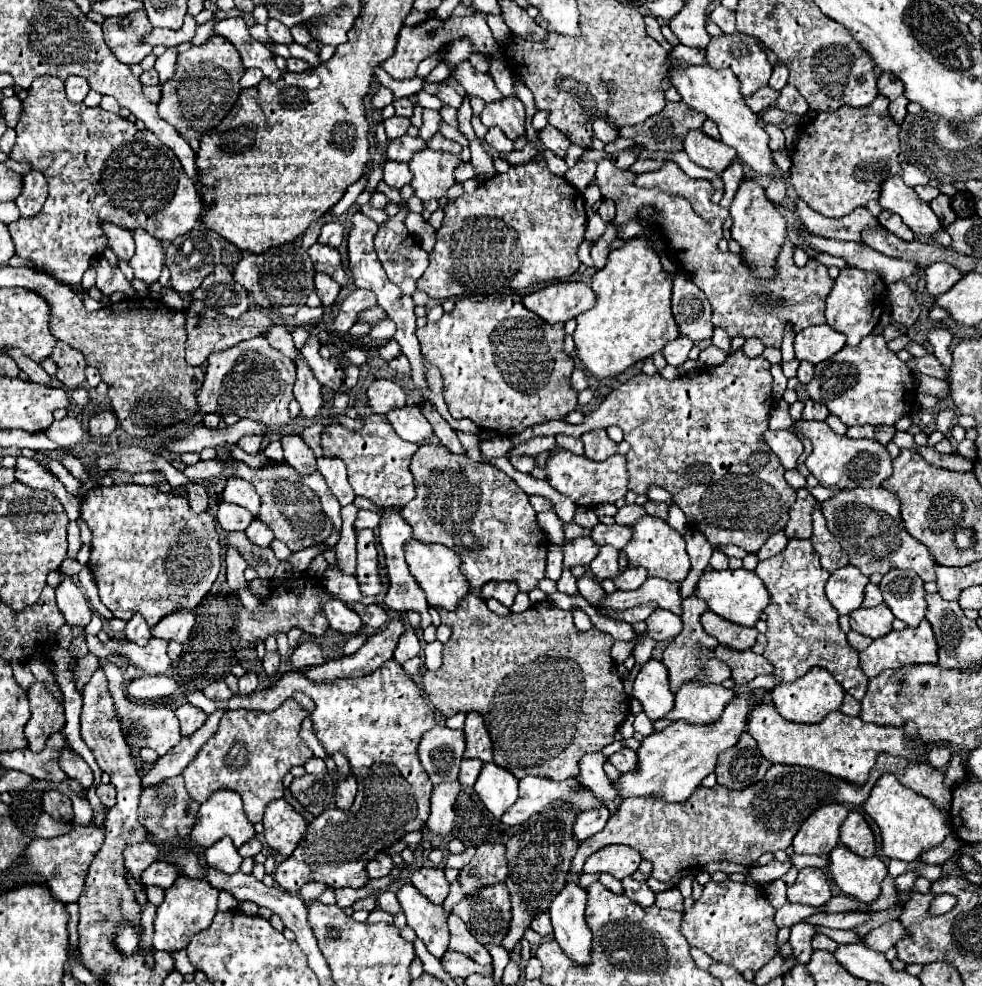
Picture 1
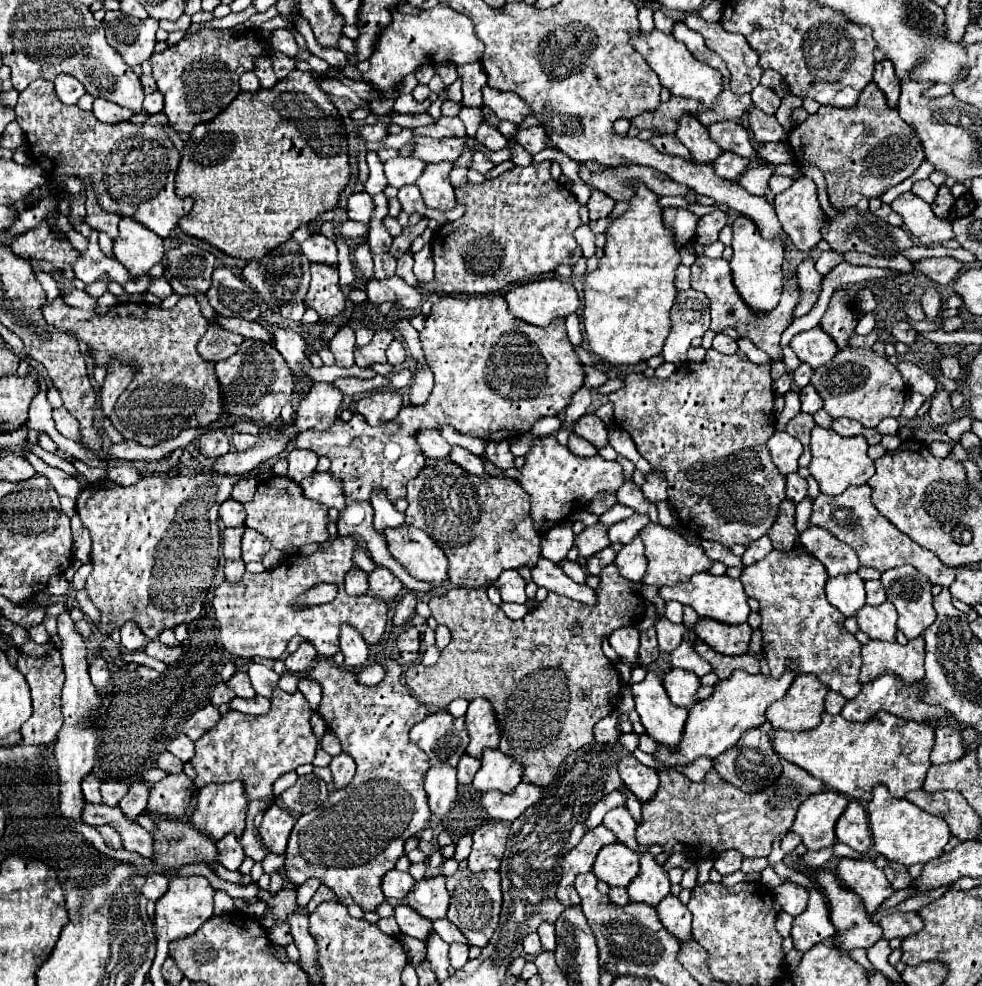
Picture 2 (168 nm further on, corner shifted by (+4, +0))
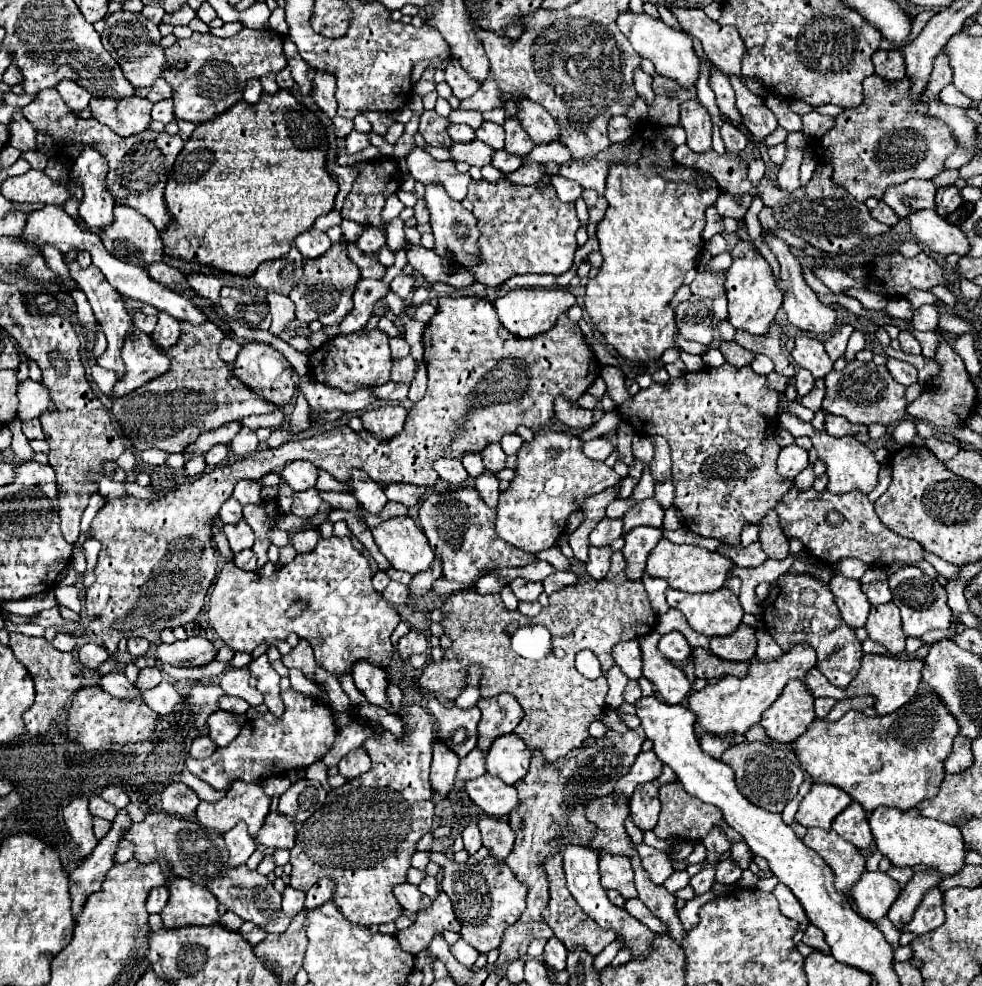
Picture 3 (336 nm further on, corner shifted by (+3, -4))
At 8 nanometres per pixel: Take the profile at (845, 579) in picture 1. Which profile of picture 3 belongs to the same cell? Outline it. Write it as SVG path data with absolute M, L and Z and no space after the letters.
M832 576L830 590L832 590L834 602L842 614L842 620L850 628L864 626L868 612L870 612L870 602L868 602L866 594L862 592L862 584L852 578Z

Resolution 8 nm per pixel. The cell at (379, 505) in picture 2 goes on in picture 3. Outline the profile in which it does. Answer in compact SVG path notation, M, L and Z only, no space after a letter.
M354 470L352 474L352 492L356 494L362 508L370 514L380 514L388 502L382 486L372 478L364 478L362 470Z

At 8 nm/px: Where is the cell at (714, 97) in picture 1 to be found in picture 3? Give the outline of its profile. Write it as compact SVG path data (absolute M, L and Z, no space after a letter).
M624 12L616 20L620 32L630 40L632 48L642 56L648 58L654 66L656 72L678 82L682 88L692 88L696 86L696 80L700 78L700 60L692 48L692 38L688 38L684 32L678 32L670 26L666 26L662 20L650 18L648 14L632 14Z

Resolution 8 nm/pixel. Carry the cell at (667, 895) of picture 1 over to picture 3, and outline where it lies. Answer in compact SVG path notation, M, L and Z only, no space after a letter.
M702 894L702 896L696 896L694 900L690 900L690 902L686 902L686 906L678 912L678 918L682 920L682 926L684 926L684 930L692 930L696 924L698 924L698 910L700 910L700 906L704 904L704 902L708 902L708 900L712 900L714 896L712 894Z

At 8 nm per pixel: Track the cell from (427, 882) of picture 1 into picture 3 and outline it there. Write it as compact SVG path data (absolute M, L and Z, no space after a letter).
M440 892L434 898L432 906L426 910L420 910L416 914L414 924L406 930L400 930L396 934L396 938L402 946L402 950L406 950L410 954L418 954L428 946L428 942L434 934L442 934L444 930L460 932L460 922L454 916L452 902L450 902L448 894Z

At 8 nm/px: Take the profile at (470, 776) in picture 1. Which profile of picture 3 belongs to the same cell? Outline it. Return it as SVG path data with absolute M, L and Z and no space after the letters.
M474 748L470 754L466 754L460 760L458 778L468 782L468 780L474 780L474 778L478 778L482 774L484 774L484 754L482 754L480 748Z

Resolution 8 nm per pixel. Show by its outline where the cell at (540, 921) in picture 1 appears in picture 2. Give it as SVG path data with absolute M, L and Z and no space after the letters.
M543 922L543 924L539 926L537 934L539 934L539 938L541 938L543 950L553 952L553 950L555 950L555 946L557 946L557 942L555 942L555 926L553 926L553 924L549 924L549 922Z

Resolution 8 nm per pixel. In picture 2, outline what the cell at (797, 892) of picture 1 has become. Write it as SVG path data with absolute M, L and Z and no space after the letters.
M785 882L777 888L773 888L773 896L775 896L779 908L791 916L799 916L805 910L807 900L809 900L809 892L803 886L793 884L793 882Z

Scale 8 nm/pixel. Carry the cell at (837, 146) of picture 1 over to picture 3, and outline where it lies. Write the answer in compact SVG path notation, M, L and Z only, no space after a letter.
M946 52L934 58L934 70L922 94L922 102L910 100L908 78L886 82L872 74L864 80L864 102L858 108L846 108L842 114L834 116L834 126L818 142L810 144L810 150L818 160L834 168L834 184L842 186L858 202L866 202L866 198L882 200L888 186L912 178L930 180L944 170L942 162L954 152L954 138L944 122L926 118L926 100L938 98L940 90L950 82L952 70Z

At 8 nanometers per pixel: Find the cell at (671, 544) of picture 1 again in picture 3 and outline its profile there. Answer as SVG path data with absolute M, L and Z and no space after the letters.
M662 538L648 556L646 574L652 578L664 578L670 588L676 588L682 592L714 592L724 586L726 572L730 568L732 568L730 558L718 552L710 552L698 546L678 546L678 544L672 544L668 538Z

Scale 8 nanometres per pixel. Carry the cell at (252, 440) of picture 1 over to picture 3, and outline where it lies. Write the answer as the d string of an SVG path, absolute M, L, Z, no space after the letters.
M242 428L234 440L230 442L230 448L236 456L248 456L252 454L256 448L258 448L258 438L254 434L254 430L248 430L248 428Z

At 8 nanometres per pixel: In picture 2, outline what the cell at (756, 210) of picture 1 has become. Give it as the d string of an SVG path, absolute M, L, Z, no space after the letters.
M739 216L733 222L733 258L731 258L731 270L733 270L733 286L737 288L743 302L757 314L767 314L773 310L773 306L779 304L779 296L783 292L783 250L777 246L777 242L769 242L761 238L757 226L749 222L749 218Z

